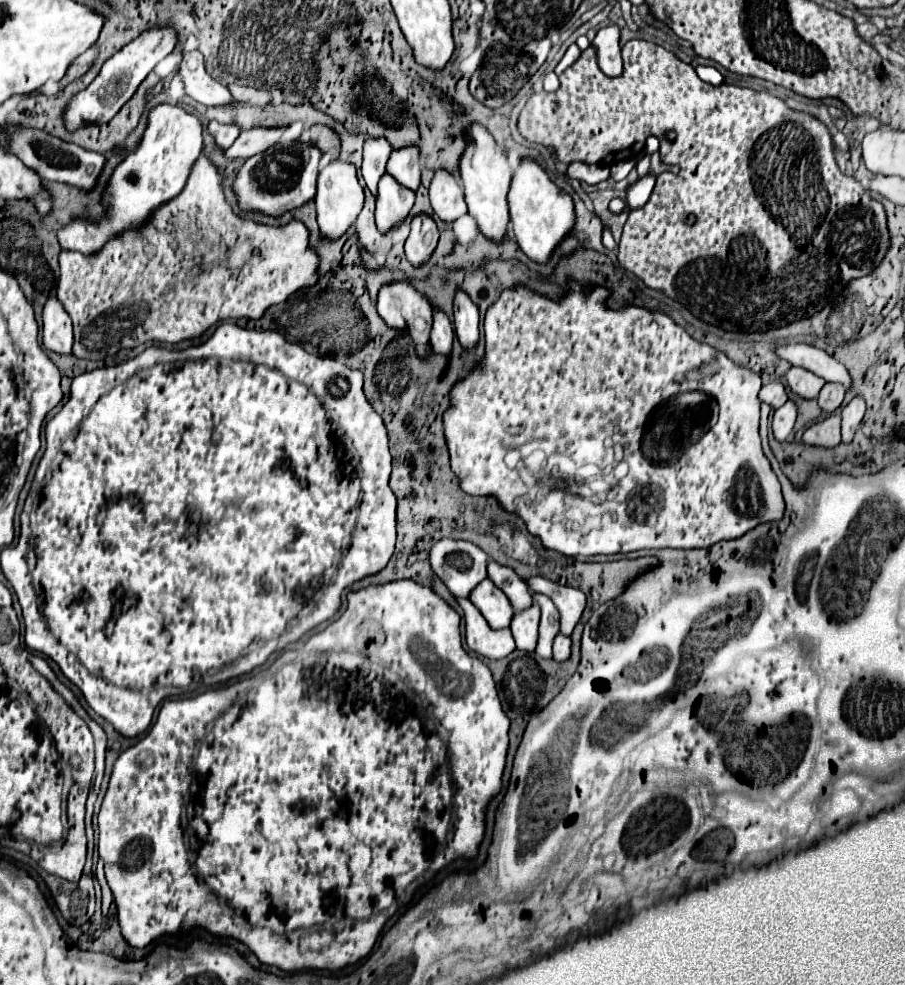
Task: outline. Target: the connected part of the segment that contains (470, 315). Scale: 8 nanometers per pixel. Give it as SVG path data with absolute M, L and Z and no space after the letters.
M460 289L454 295L454 329L464 347L478 343L478 307Z

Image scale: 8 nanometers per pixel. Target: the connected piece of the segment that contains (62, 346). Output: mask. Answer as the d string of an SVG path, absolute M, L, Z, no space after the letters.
M50 293L44 303L42 339L50 351L72 353L72 321L54 293Z

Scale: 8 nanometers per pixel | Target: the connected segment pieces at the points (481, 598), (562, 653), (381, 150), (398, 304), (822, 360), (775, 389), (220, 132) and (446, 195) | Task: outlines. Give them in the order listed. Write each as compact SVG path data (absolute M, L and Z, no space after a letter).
M490 579L480 581L470 591L468 599L484 615L484 619L490 623L490 627L494 627L494 629L508 627L508 623L514 615L514 609L510 607L510 601L506 599L506 595L502 595L502 591L498 591L498 587L494 587L494 583L490 583Z
M558 633L554 637L554 643L552 643L552 659L554 661L566 661L570 655L570 639L562 633Z
M368 137L364 141L364 163L362 163L362 175L366 179L366 185L376 195L378 179L382 177L382 171L386 171L386 159L390 157L390 143L386 137Z
M410 281L384 283L378 291L378 313L386 325L394 329L408 329L420 357L430 353L428 335L432 327L432 307L428 297Z
M788 343L788 345L776 345L774 353L792 365L800 365L806 367L808 371L814 371L818 377L826 381L838 381L844 387L850 387L848 371L824 349L812 347L808 343Z
M772 381L768 385L762 385L762 389L760 389L760 401L768 403L774 409L778 409L780 403L786 403L786 399L788 399L788 395L780 381Z
M210 121L210 133L214 135L218 147L222 149L228 149L236 137L240 135L240 127L236 123L218 123L218 121Z
M438 169L434 173L432 185L430 185L430 201L436 215L444 221L454 221L466 213L462 185L446 169Z

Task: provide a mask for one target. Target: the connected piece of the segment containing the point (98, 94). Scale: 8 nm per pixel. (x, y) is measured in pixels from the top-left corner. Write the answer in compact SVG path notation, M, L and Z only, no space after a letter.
M174 25L148 27L146 31L142 31L132 43L128 43L116 55L112 55L102 65L98 77L68 103L68 107L64 111L66 127L70 131L74 131L86 123L94 123L94 125L108 123L120 111L120 107L134 95L138 85L156 67L156 63L160 63L168 53L172 53L176 43L178 43L178 31Z

